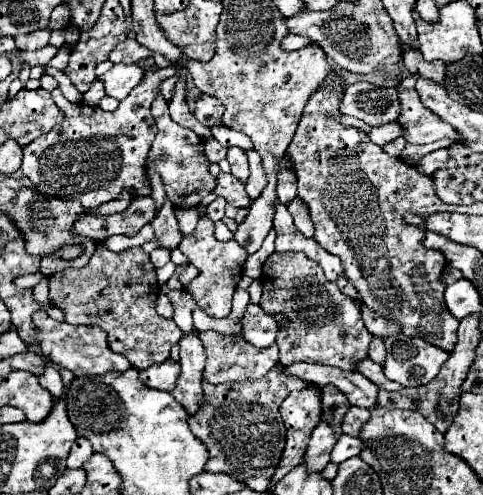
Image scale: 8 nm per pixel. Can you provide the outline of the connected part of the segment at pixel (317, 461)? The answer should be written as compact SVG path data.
M321 422L313 430L307 450L305 450L305 456L303 456L307 474L323 472L323 468L329 464L329 454L333 450L333 446L335 446L335 434L333 434L331 426L327 426L327 422Z

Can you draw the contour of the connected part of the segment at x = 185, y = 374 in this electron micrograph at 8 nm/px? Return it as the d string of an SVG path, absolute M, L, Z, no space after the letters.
M191 332L179 340L181 346L181 374L175 390L171 392L175 400L187 410L187 414L195 414L203 402L203 368L205 368L205 350L199 340L199 332Z

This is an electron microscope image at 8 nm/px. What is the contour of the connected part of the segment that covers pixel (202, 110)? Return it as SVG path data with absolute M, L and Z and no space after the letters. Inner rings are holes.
M201 94L197 98L197 104L195 104L195 116L205 126L217 126L217 124L221 124L223 104L217 98Z

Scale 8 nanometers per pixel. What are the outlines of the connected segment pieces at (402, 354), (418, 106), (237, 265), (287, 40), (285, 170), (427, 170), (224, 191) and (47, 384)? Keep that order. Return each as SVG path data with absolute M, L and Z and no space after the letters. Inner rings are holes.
M403 334L387 336L385 346L387 358L383 362L383 372L389 380L405 388L417 388L431 382L449 358L445 350Z
M403 90L399 92L399 100L403 102L403 110L397 118L397 122L403 128L403 138L411 144L429 144L441 138L451 138L453 142L461 142L459 132L443 122L441 118L437 118L431 110L427 110L421 100L419 94L415 90Z
M199 218L195 232L189 236L183 236L183 240L179 242L179 250L189 258L193 266L201 270L201 274L185 286L185 290L195 298L197 306L205 310L209 316L229 316L231 298L237 288L237 282L243 276L243 264L247 260L245 250L235 240L219 242L213 236L213 222L209 218Z
M287 34L281 44L283 44L283 50L293 52L293 50L301 50L301 48L309 46L311 40L309 38L303 38L303 36L297 36L297 34Z
M285 154L285 158L281 158L281 164L279 164L277 194L279 194L279 202L281 202L281 204L287 204L291 198L297 196L295 172L291 170L291 162L287 162L287 154Z
M441 148L441 150L435 150L435 152L427 154L427 156L421 158L421 162L417 164L417 170L419 170L421 174L431 176L439 166L443 166L443 164L447 162L447 154L449 154L447 148Z
M219 174L217 176L217 186L215 186L213 192L217 196L225 198L235 208L249 208L251 206L251 200L249 200L249 196L245 192L243 182L233 178L233 174Z
M53 366L53 368L45 368L45 374L39 378L41 380L41 386L49 390L49 394L53 396L53 400L61 400L63 396L63 382L61 382L61 374L59 370Z

